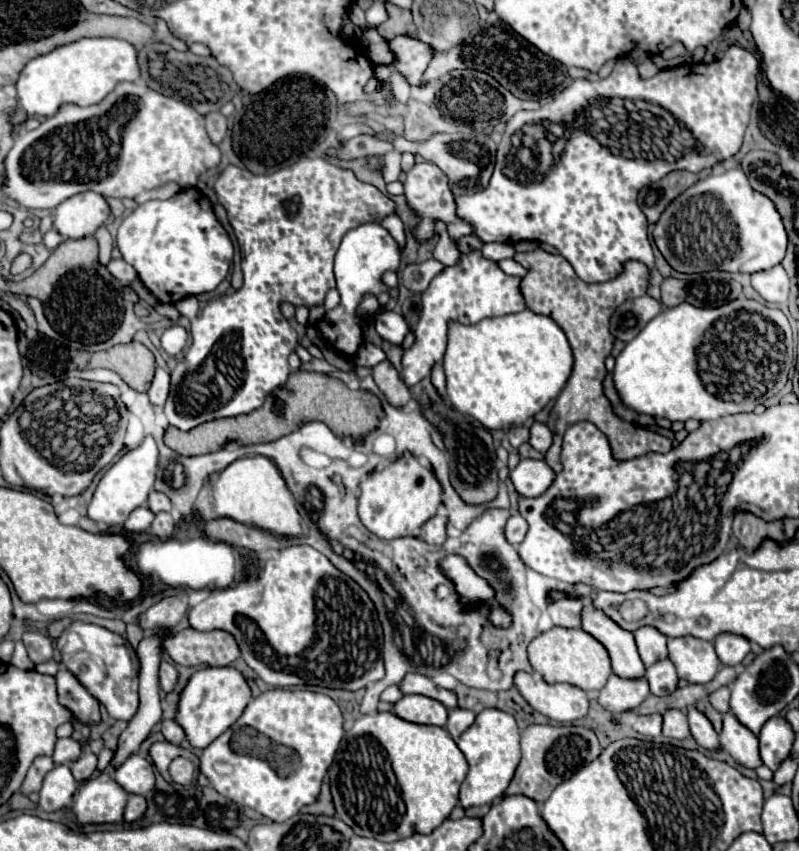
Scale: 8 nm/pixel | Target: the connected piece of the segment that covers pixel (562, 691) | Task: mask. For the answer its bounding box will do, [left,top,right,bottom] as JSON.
[513,673,589,723]

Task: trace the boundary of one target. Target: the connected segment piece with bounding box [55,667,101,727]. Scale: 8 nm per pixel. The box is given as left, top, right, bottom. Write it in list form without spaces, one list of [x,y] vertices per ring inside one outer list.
[[[61,667],[55,679],[57,679],[59,701],[73,713],[73,719],[77,723],[85,723],[89,727],[101,723],[99,701],[67,669]]]

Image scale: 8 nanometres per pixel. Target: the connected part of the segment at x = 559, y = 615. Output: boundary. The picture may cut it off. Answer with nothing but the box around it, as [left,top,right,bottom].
[545,591,583,627]

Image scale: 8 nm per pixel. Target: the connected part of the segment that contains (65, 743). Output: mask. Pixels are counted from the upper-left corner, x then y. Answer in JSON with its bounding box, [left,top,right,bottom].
[53,739,81,763]

